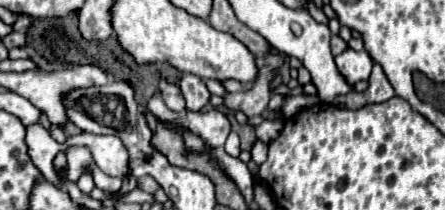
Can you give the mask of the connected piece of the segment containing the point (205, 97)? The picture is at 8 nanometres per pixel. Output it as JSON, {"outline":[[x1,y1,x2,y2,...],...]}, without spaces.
{"outline":[[183,74,179,86,181,86,181,94,183,94,183,98,185,98,187,110,197,112,197,110,201,110,203,106,209,104,209,96,211,96,211,94,209,94,205,82,203,82,199,76]]}

